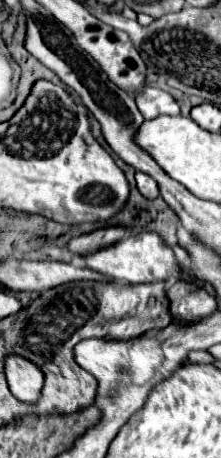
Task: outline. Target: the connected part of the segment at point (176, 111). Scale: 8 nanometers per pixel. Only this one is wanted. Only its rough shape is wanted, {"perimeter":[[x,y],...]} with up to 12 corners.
{"perimeter":[[148,85],[134,99],[146,119],[180,115],[174,97]]}

